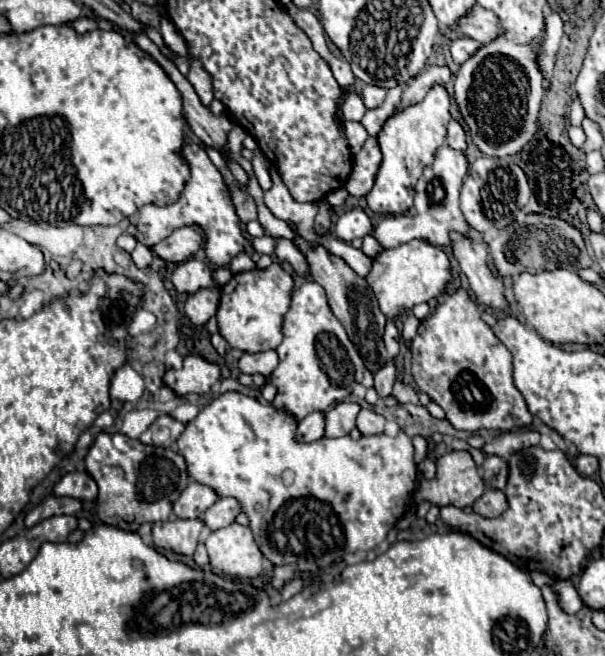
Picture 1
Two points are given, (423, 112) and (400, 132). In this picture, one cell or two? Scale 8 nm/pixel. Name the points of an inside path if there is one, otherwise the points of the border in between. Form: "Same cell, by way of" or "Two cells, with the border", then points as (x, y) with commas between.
Same cell, by way of (406, 119)

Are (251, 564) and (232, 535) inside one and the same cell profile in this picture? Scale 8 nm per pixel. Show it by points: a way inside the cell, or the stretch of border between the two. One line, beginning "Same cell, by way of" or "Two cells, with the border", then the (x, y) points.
Same cell, by way of (241, 559)

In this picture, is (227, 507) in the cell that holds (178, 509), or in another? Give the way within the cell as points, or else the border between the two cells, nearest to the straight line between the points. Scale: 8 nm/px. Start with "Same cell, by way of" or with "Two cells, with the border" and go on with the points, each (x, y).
Two cells, with the border (202, 518), (203, 514), (211, 506), (213, 506), (215, 502), (218, 502), (218, 499), (220, 497)

